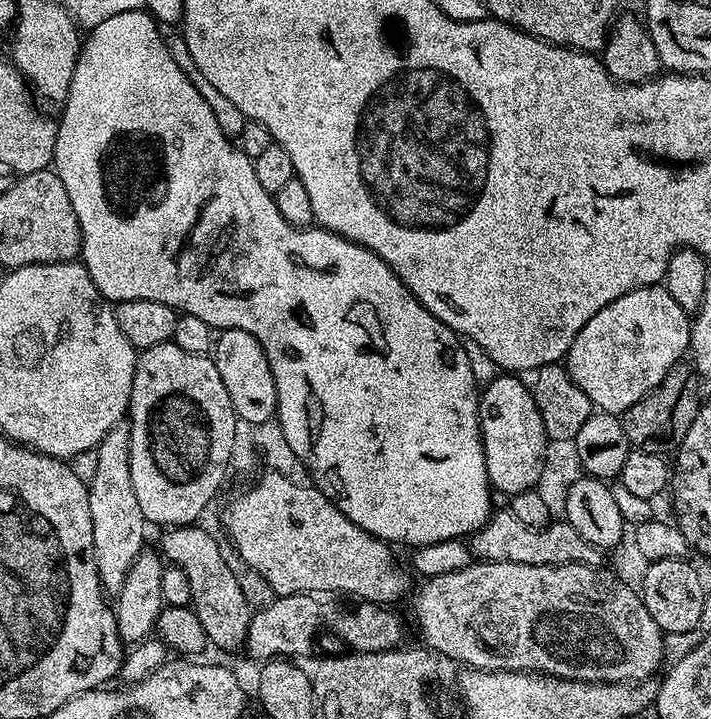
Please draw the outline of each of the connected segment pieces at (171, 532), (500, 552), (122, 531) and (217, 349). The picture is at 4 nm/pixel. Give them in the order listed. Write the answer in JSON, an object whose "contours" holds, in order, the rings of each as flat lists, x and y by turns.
{"contours":[[[201,526,169,528,158,545,165,561,181,568,190,582,192,603,190,607,198,614,202,630,206,630,208,643,224,652,243,649,244,639,252,621,253,605,248,605,248,596,240,585,234,569,228,565,220,544]],[[511,510,493,511,487,522,473,532,470,547,473,557,484,562,518,562,526,566,550,566,551,564,589,564,599,568,605,563,605,553,596,548,574,526,567,522,549,522,544,528,526,526,519,518,514,518]],[[127,423,113,426,94,451,98,454,98,467,88,484,90,522,94,526,92,553,105,593,116,594,122,582,126,582,134,558,138,558,145,547,146,521,138,506,138,497,134,495,134,482,130,482,130,430]],[[237,328,223,329,214,340,214,359,218,374,222,374,222,386,226,386,226,394,230,394,230,402,243,423,245,420,248,426,255,426,277,415,278,390,274,386,274,374,270,362,266,362,266,350,262,350,254,333]]]}

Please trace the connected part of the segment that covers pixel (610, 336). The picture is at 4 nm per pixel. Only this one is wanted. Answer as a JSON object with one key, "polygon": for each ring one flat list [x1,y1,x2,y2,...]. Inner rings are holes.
{"polygon":[[662,286,630,290,630,294,622,294,622,298,614,298,610,306,602,306,602,310,578,330,578,338,574,338,566,357,566,367,570,378,574,378,574,382,582,386,586,398,590,398,593,409,622,414,634,406,634,402,650,394,650,390,670,374,674,365,685,359,691,329,689,313,684,312]]}

